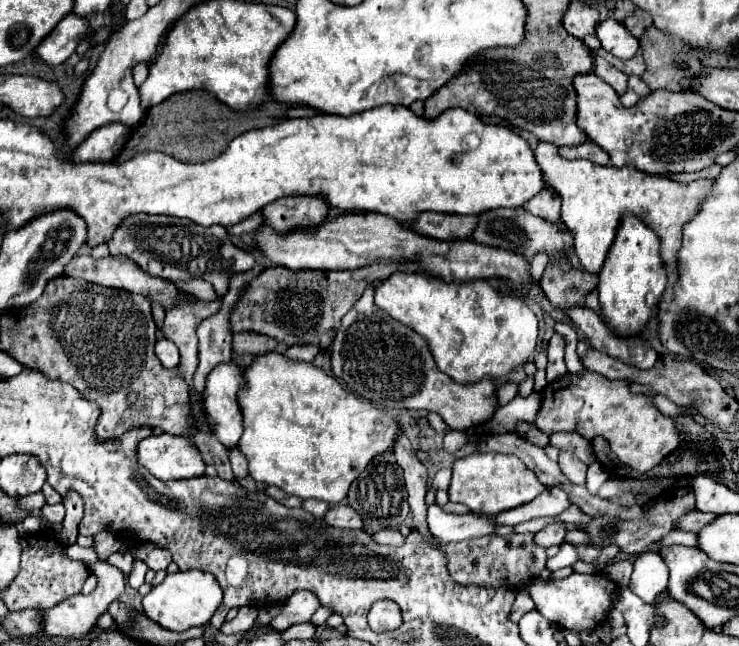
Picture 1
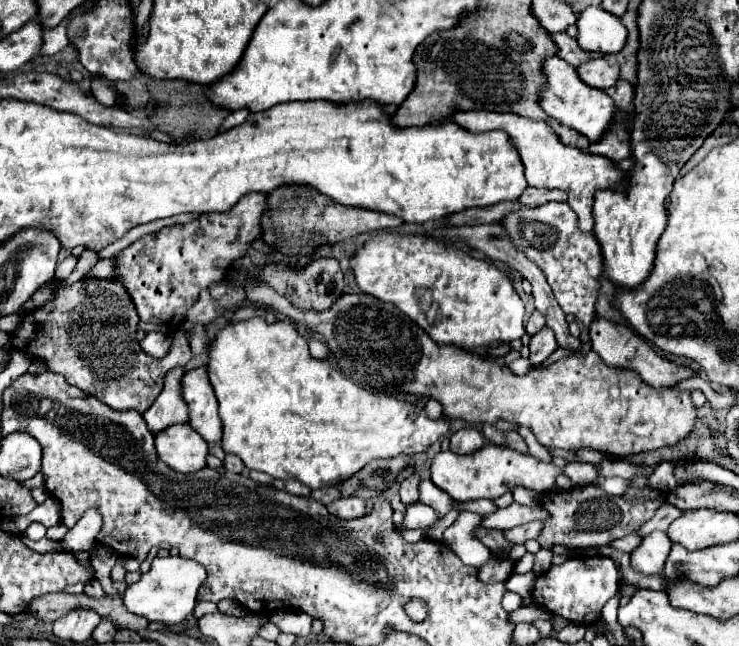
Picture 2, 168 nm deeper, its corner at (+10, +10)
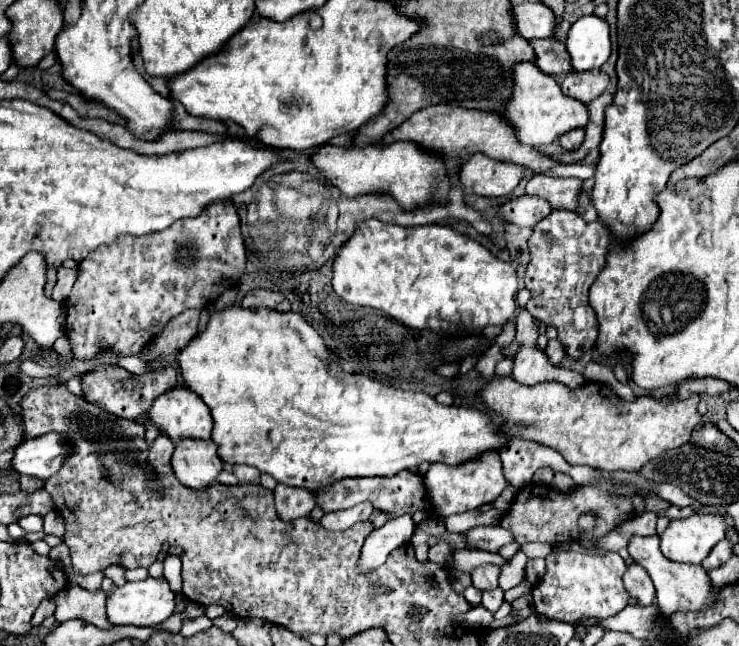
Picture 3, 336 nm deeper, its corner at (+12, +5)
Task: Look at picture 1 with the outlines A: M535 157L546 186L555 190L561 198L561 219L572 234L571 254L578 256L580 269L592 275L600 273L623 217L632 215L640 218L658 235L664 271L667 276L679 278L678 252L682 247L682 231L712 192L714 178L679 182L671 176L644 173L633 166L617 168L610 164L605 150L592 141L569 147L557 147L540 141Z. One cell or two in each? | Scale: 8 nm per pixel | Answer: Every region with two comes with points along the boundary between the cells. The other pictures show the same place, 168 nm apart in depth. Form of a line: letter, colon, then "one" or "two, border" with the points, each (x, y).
A: two, border (558, 147), (557, 153), (564, 158), (584, 158), (601, 165), (609, 164)

